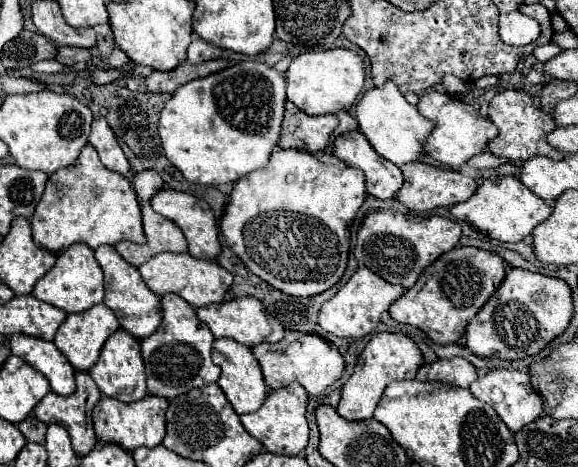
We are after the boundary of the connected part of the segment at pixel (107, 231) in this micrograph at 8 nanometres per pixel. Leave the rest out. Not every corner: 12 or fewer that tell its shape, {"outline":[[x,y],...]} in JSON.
{"outline":[[90,144],[30,218],[54,254],[146,242],[130,180]]}

